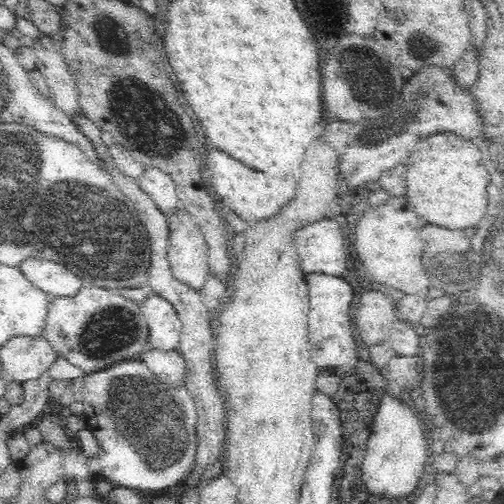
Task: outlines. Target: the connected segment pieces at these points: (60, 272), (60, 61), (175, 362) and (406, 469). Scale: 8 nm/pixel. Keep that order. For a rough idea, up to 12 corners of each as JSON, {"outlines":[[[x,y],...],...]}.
{"outlines":[[[26,258],[20,272],[52,296],[72,296],[83,285],[50,260]],[[54,41],[34,42],[37,69],[53,103],[84,117],[74,77]],[[146,350],[139,359],[170,388],[185,386],[178,351]],[[387,390],[372,416],[362,480],[406,496],[425,472],[420,411]]]}

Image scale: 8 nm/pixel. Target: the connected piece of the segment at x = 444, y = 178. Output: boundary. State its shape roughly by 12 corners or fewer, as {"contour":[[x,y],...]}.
{"contour":[[424,137],[404,163],[421,220],[464,230],[486,214],[474,143]]}

